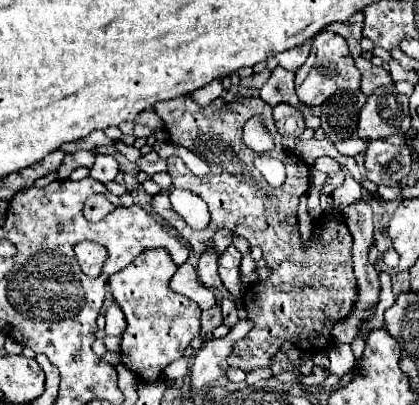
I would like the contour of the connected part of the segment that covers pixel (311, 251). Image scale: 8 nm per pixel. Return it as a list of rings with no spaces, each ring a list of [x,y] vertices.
[[[179,96],[175,100],[167,100],[167,102],[159,102],[153,106],[153,110],[161,116],[161,120],[165,122],[165,128],[169,132],[169,140],[175,145],[185,146],[185,148],[197,152],[203,157],[203,160],[209,164],[211,174],[205,178],[197,178],[189,172],[189,168],[185,166],[185,162],[177,156],[171,156],[167,160],[167,172],[173,178],[173,188],[187,188],[191,192],[195,192],[197,196],[201,196],[211,212],[211,224],[207,230],[197,232],[193,228],[189,228],[185,224],[185,220],[171,208],[169,204],[169,190],[161,190],[159,194],[153,196],[151,200],[151,210],[155,214],[159,214],[163,220],[167,220],[195,250],[195,254],[203,254],[203,246],[207,246],[207,242],[213,240],[215,232],[225,228],[229,230],[233,236],[243,236],[249,246],[259,246],[263,250],[263,260],[267,262],[267,268],[271,270],[269,278],[265,282],[257,282],[251,284],[245,290],[243,296],[243,308],[247,312],[247,318],[251,318],[255,322],[253,330],[241,338],[235,344],[235,350],[229,354],[227,364],[229,366],[237,366],[243,372],[253,372],[257,368],[265,368],[269,366],[269,358],[281,348],[281,344],[285,340],[293,342],[299,350],[303,352],[319,352],[323,348],[327,348],[327,344],[331,344],[331,328],[337,320],[345,318],[349,314],[349,308],[353,306],[353,300],[357,296],[357,282],[353,276],[353,260],[351,260],[351,234],[347,224],[343,222],[343,214],[341,212],[331,212],[325,214],[321,218],[321,222],[313,222],[313,230],[311,230],[311,246],[303,246],[301,240],[301,232],[299,232],[299,220],[297,220],[297,204],[299,204],[299,196],[309,188],[309,168],[303,160],[299,160],[293,152],[285,152],[281,146],[281,134],[279,130],[273,130],[273,138],[275,138],[275,148],[273,148],[273,156],[281,158],[285,168],[287,168],[287,178],[279,188],[269,186],[269,182],[259,174],[259,170],[255,170],[253,166],[253,158],[257,156],[257,152],[253,152],[251,148],[247,148],[243,144],[241,138],[241,128],[243,124],[257,112],[271,112],[273,106],[267,106],[261,98],[239,98],[235,104],[227,104],[223,98],[213,100],[209,106],[197,106],[191,96]]]

